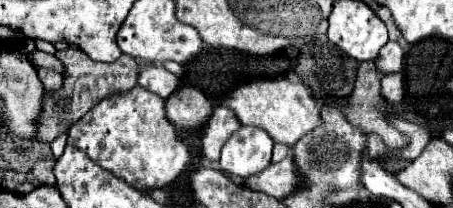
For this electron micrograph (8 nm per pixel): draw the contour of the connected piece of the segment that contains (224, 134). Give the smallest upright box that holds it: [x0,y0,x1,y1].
[202,106,242,160]

